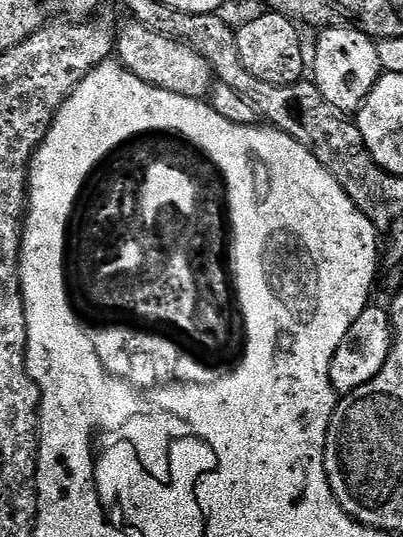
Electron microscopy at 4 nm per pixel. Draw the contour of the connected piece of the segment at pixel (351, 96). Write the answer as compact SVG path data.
M327 27L320 33L323 34L315 45L315 74L313 74L315 86L321 91L321 95L325 95L325 99L329 99L329 103L333 103L333 107L337 107L348 115L358 114L363 101L373 91L373 87L381 76L377 59L377 44L358 27Z

